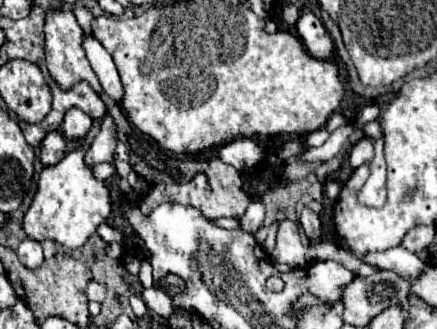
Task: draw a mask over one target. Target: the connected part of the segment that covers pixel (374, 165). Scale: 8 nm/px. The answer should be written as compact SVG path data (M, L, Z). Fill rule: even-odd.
M378 139L374 141L374 149L376 155L370 163L370 177L366 181L366 185L362 187L358 199L362 205L368 207L382 207L386 201L386 161L384 161L384 141Z

